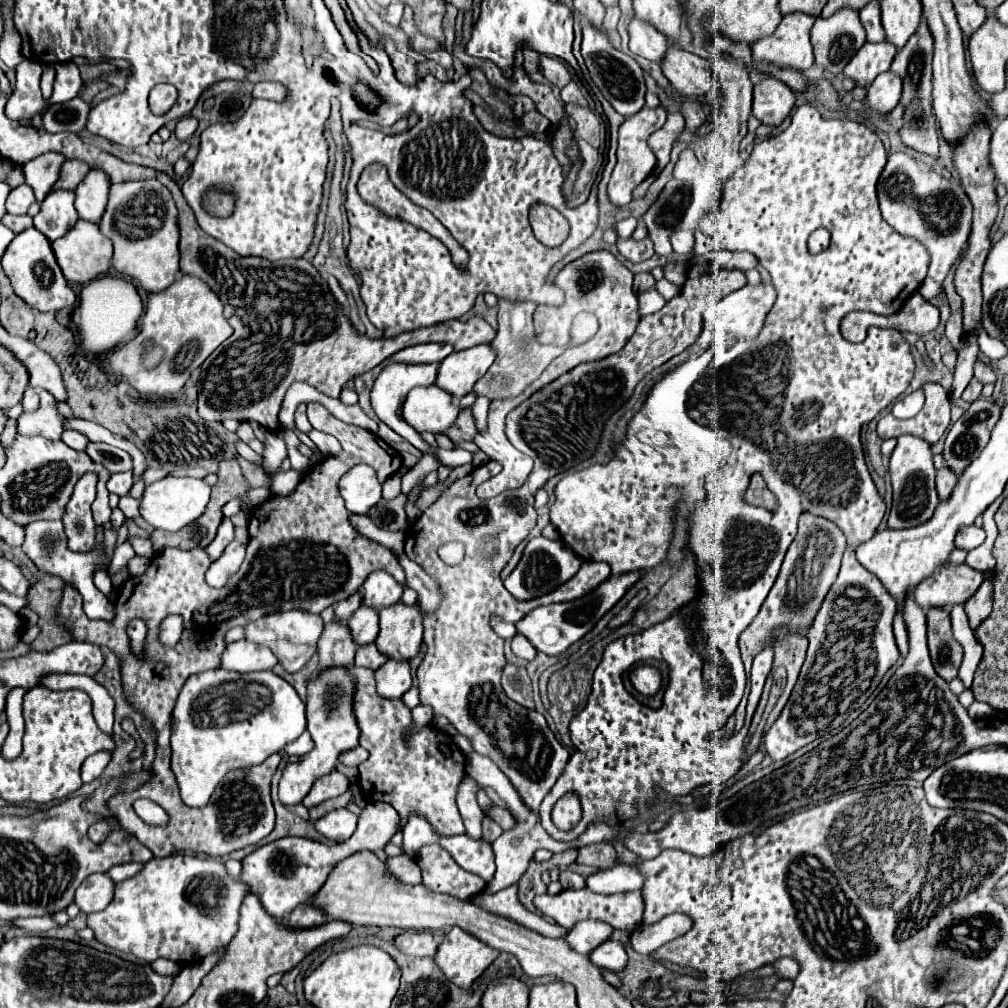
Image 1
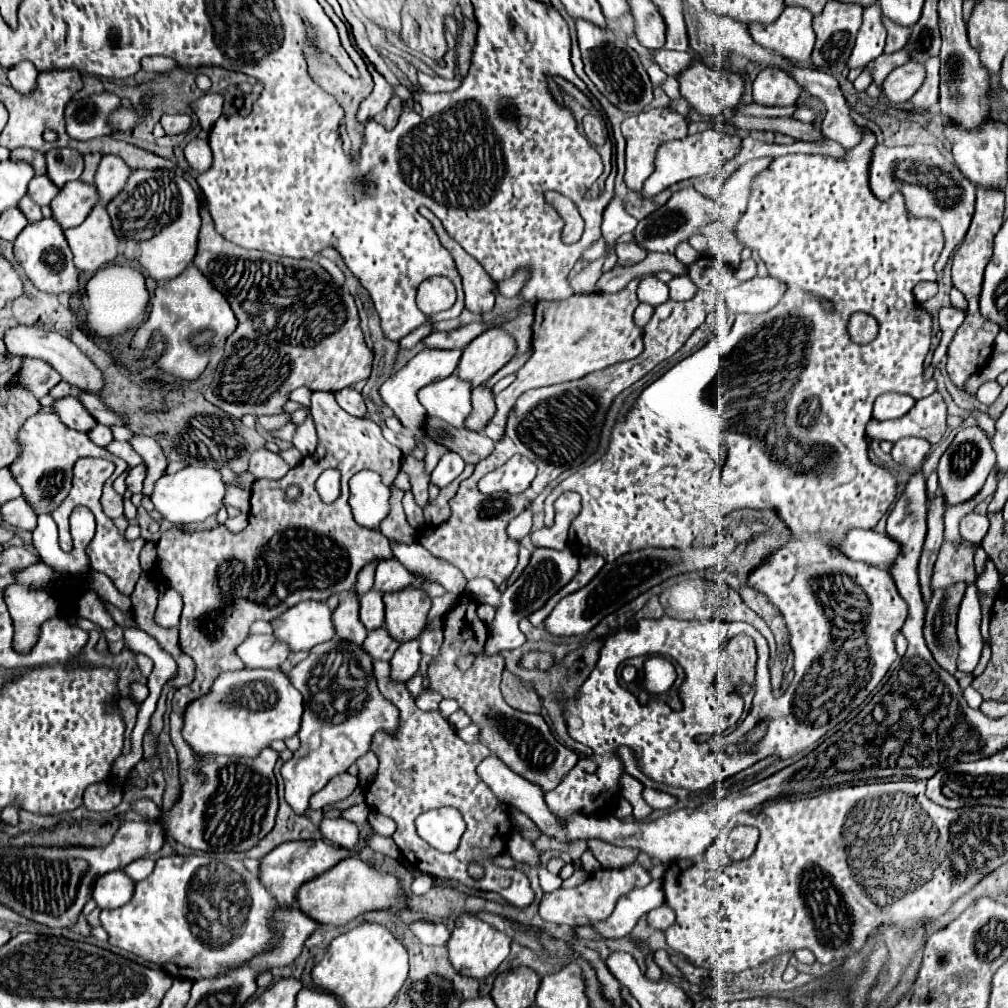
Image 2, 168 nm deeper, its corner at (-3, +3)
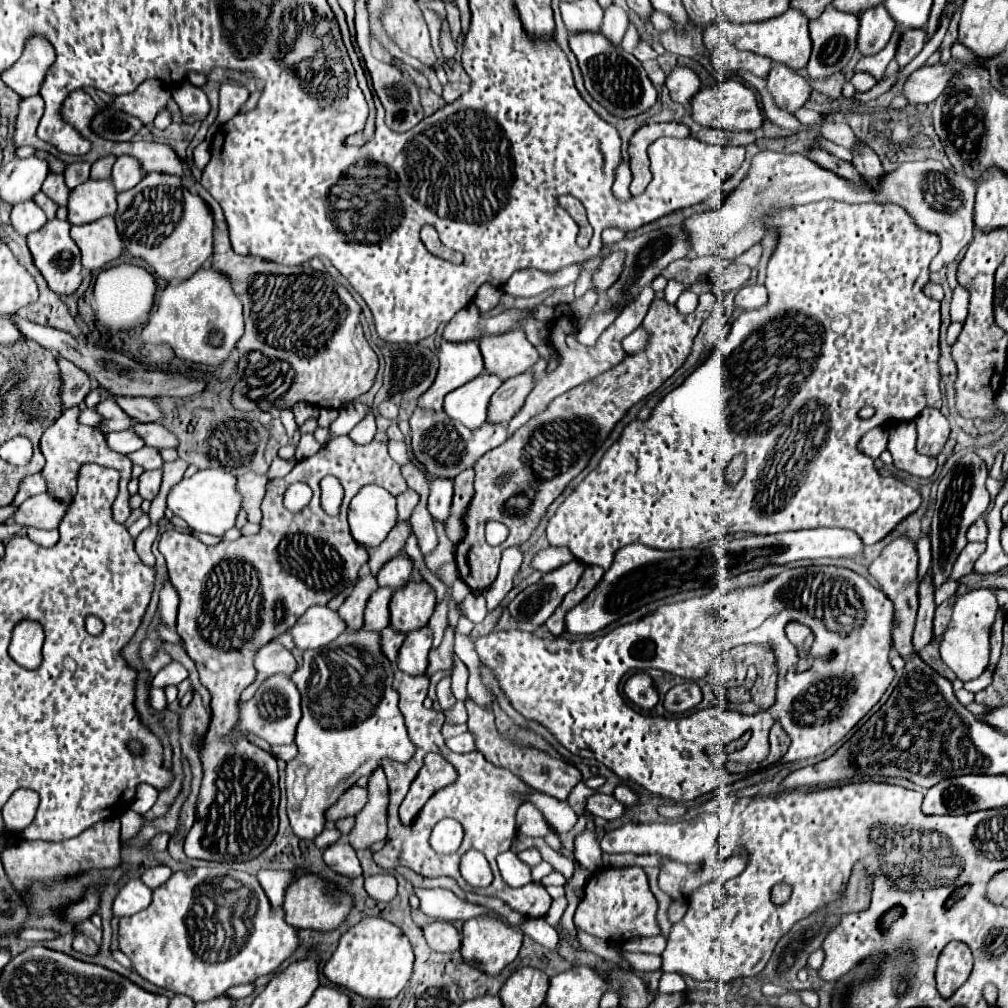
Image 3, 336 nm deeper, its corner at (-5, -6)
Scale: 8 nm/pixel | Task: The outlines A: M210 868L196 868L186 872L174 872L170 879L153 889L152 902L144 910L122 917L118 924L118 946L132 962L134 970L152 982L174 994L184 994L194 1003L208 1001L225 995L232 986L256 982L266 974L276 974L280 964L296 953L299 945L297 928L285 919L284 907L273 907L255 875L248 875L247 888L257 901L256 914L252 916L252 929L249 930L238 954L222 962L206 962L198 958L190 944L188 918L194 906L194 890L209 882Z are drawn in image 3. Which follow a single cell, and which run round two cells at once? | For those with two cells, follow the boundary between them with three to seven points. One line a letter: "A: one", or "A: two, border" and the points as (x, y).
A: one

